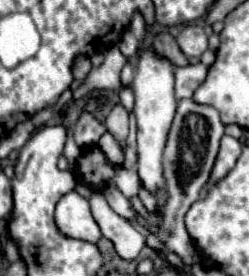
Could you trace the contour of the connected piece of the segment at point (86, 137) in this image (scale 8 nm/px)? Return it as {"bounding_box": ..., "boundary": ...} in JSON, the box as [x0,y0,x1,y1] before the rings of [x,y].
{"bounding_box":[73,113,107,149],"boundary":[[[81,113],[81,117],[79,117],[79,121],[77,121],[77,127],[73,129],[73,135],[75,135],[75,141],[77,141],[77,145],[83,149],[87,149],[87,147],[93,147],[97,141],[99,141],[99,137],[105,133],[107,129],[105,129],[105,125],[101,125],[97,119],[95,119],[95,115],[93,113]]]}

